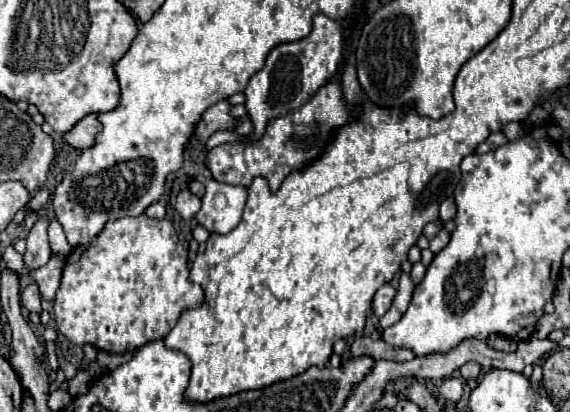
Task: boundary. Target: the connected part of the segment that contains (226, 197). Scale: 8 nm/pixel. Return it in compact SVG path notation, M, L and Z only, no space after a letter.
M214 178L204 180L206 194L202 198L202 208L196 214L196 222L204 226L210 234L227 234L241 220L247 200L247 188L222 184Z

